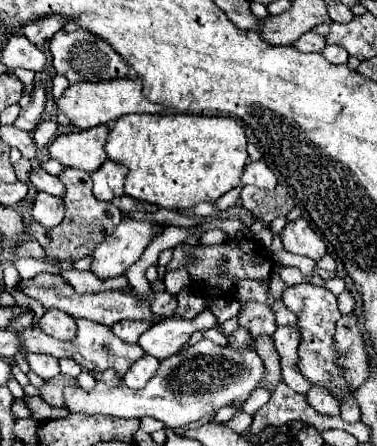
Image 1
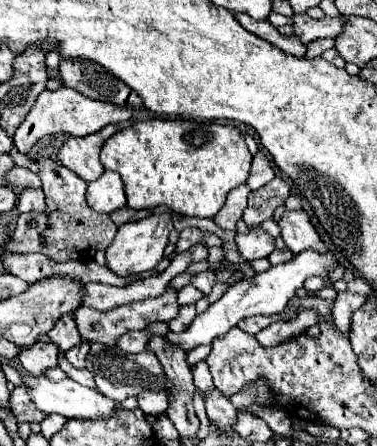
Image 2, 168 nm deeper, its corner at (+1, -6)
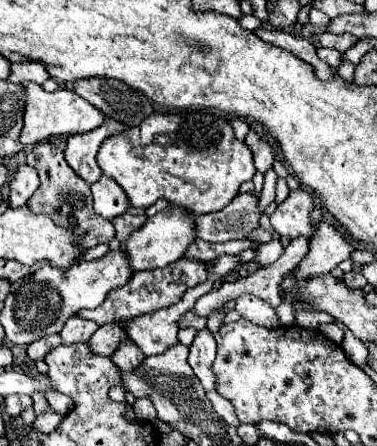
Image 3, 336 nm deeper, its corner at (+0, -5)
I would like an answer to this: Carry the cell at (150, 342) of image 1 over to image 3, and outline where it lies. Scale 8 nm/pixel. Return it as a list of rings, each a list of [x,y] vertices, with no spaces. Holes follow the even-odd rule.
[[[318,223],[318,233],[314,235],[314,241],[310,241],[308,255],[298,263],[294,279],[300,283],[310,277],[326,275],[338,267],[338,263],[346,261],[352,251],[354,247],[346,243],[332,225]]]

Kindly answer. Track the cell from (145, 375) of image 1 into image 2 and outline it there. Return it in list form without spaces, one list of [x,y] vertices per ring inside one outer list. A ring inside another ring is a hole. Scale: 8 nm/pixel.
[[[141,392],[137,396],[139,400],[139,408],[149,414],[149,416],[159,416],[159,414],[165,414],[167,412],[167,394],[165,392]]]

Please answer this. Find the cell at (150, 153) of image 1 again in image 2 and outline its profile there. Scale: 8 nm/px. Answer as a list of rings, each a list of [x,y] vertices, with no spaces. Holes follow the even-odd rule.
[[[147,118],[113,134],[101,150],[101,164],[105,170],[115,170],[127,190],[127,206],[133,210],[167,206],[183,216],[213,218],[225,204],[227,194],[249,178],[251,152],[235,126],[225,126],[217,122],[197,122],[197,120],[169,120],[169,118]]]

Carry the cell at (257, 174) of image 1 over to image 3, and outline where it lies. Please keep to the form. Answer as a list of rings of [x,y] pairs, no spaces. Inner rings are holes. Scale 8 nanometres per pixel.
[[[250,131],[250,133],[246,135],[246,145],[250,147],[250,151],[252,151],[252,155],[254,155],[256,171],[266,173],[268,169],[274,167],[274,151],[272,151],[272,147],[268,145],[268,141],[262,139],[256,131]]]

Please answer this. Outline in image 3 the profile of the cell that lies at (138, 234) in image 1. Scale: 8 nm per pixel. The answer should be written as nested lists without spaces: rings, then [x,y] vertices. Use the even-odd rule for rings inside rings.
[[[168,207],[168,209],[160,211],[160,213],[156,213],[154,217],[150,217],[138,231],[134,231],[122,243],[122,251],[126,253],[132,271],[158,269],[158,267],[166,267],[166,265],[178,261],[184,255],[188,243],[194,237],[196,237],[194,235],[194,219],[184,215],[180,207]]]

